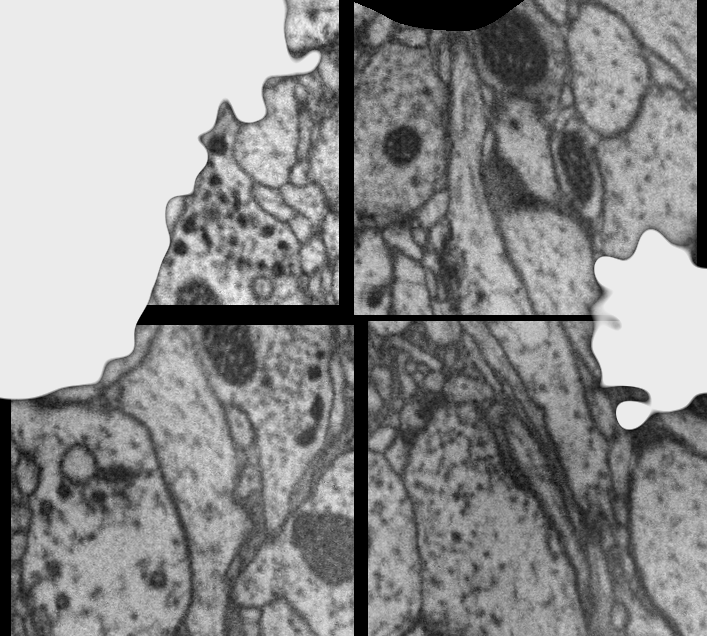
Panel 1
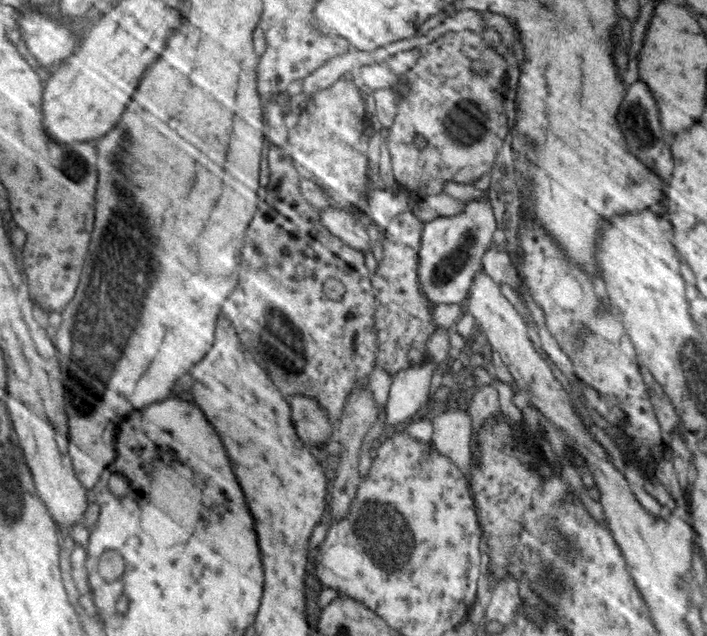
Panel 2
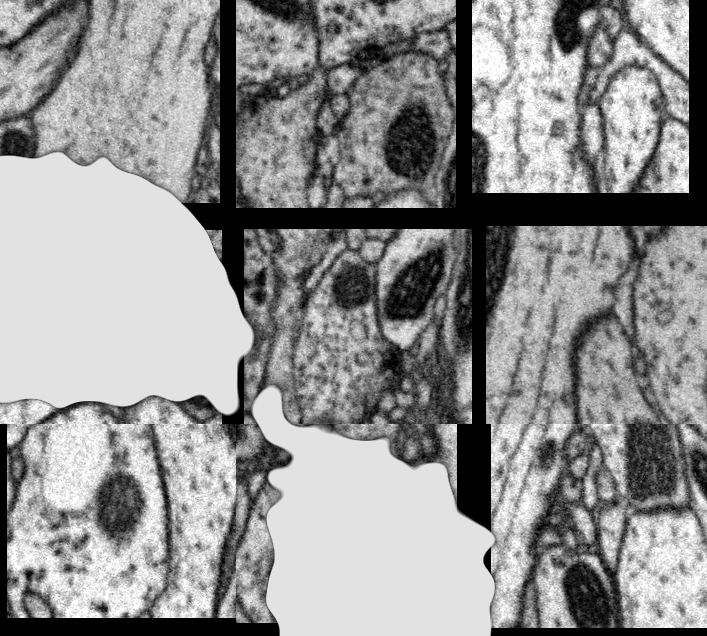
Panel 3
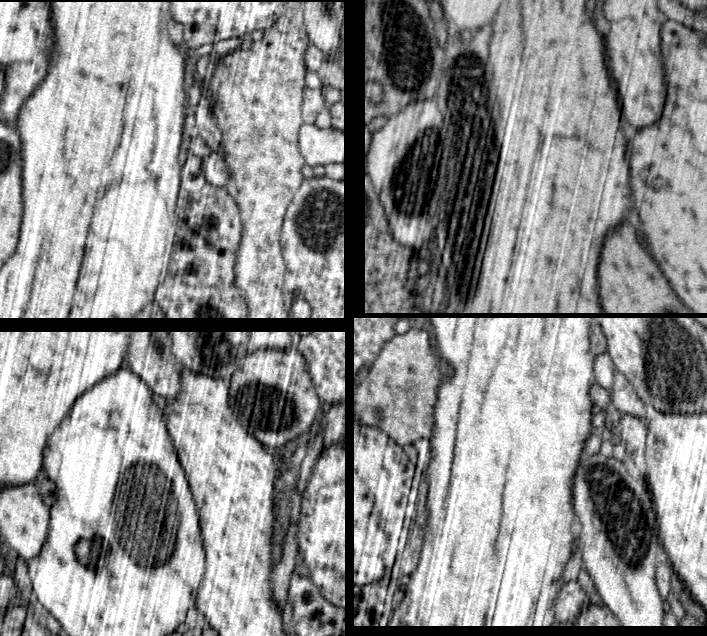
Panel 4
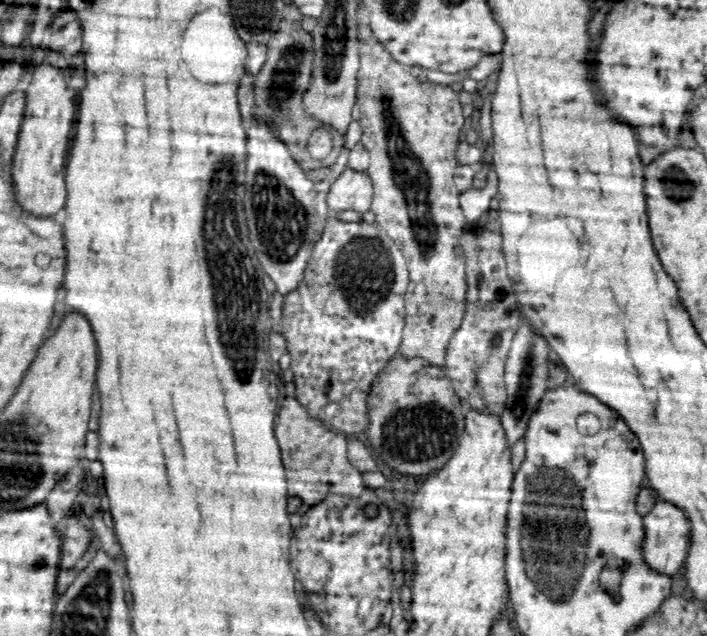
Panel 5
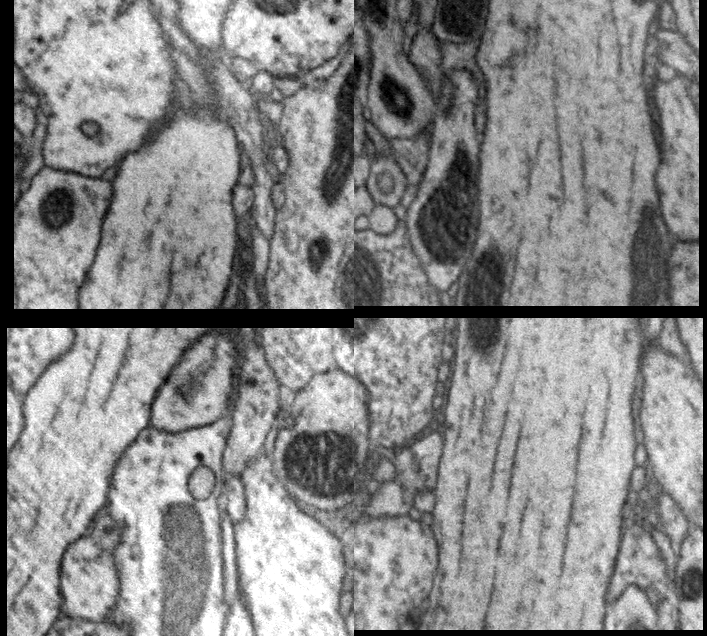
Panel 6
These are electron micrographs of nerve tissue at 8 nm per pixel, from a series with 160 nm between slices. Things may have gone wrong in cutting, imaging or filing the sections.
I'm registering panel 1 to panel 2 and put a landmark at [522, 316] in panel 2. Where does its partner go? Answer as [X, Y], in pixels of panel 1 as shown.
[480, 339]

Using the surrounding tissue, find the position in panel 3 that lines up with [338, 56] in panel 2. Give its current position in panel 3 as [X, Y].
[288, 68]

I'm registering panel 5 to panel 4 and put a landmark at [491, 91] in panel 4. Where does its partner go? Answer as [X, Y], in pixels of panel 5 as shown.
[202, 154]

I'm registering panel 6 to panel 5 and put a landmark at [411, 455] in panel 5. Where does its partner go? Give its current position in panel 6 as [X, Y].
[325, 485]

